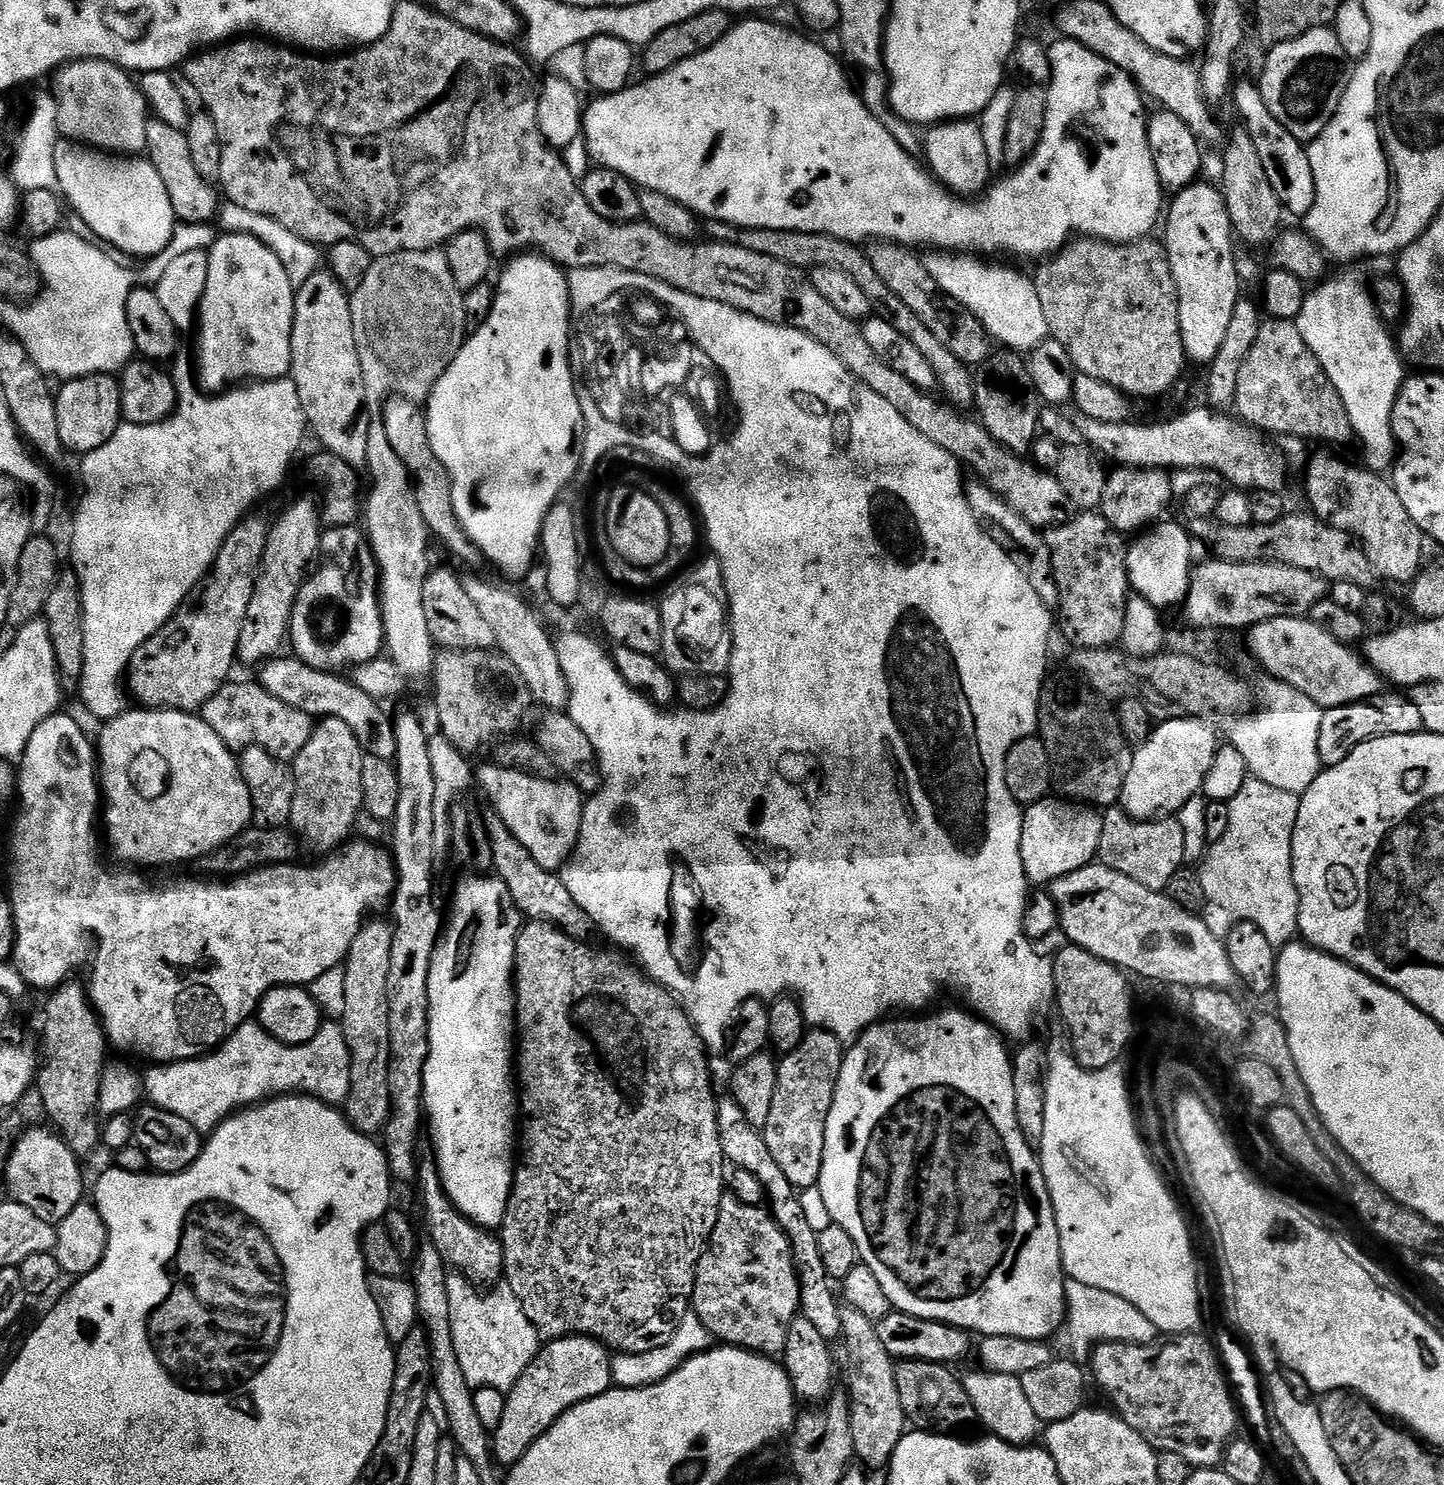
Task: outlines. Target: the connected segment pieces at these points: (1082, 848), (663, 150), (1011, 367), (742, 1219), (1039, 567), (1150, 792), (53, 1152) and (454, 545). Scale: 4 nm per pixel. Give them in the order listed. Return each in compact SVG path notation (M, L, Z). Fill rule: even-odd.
M1047 796L1024 811L1019 850L1029 883L1051 883L1074 870L1085 868L1099 855L1103 815L1089 805L1078 805L1058 796Z
M744 18L733 23L732 28L710 50L674 66L668 72L648 76L644 81L633 83L621 92L601 95L593 104L587 105L584 114L582 135L591 159L601 168L609 168L626 179L631 180L637 189L645 192L666 194L674 202L682 202L697 217L711 222L721 220L723 224L733 224L739 228L761 228L762 230L794 230L795 232L825 232L834 238L853 242L895 242L913 250L921 250L929 244L948 254L979 254L984 258L1004 258L1017 256L1020 260L1043 261L1051 258L1073 238L1106 240L1110 244L1130 244L1142 240L1157 224L1162 216L1162 205L1166 196L1160 186L1156 160L1148 141L1148 116L1144 112L1145 97L1135 80L1094 50L1076 40L1057 39L1056 45L1048 48L1052 63L1053 77L1047 85L1048 105L1046 106L1046 126L1038 146L1031 158L1019 168L1009 171L1005 180L997 179L983 194L972 198L957 198L943 184L937 182L931 171L913 153L903 149L894 136L886 131L882 122L866 110L864 99L859 91L848 81L844 68L823 48L815 44L807 35L799 36L780 24L771 24L768 18Z
M1000 350L1000 353L989 355L982 367L975 373L976 399L975 411L985 430L1002 445L1017 454L1031 453L1032 446L1040 432L1040 395L1032 387L1028 365L1023 355L1011 350Z
M731 1194L725 1195L718 1210L718 1222L714 1226L712 1236L708 1239L708 1246L705 1248L704 1253L701 1254L700 1261L696 1267L696 1281L690 1293L691 1300L693 1304L691 1304L691 1307L694 1309L696 1317L702 1322L702 1326L706 1326L709 1337L716 1339L717 1336L720 1339L717 1341L723 1342L725 1345L734 1348L744 1348L748 1352L759 1352L773 1358L779 1357L783 1353L786 1346L788 1328L801 1311L800 1278L796 1274L796 1265L792 1262L792 1247L790 1246L790 1242L782 1229L776 1225L776 1221L772 1219L771 1211L767 1207L758 1204L744 1204L736 1196Z
M969 479L964 486L964 497L970 506L970 514L974 514L978 526L992 541L1005 550L1018 548L1028 554L1030 566L1028 565L1026 571L1030 586L1036 591L1038 598L1042 600L1044 605L1050 610L1055 609L1060 603L1060 591L1054 582L1052 555L1049 547L1045 544L1041 531L1032 528L1030 522L1026 522L1026 518L1022 518L1022 514L1014 511L1003 498L994 494L994 490L990 490L990 486L986 486L981 480Z
M1166 720L1157 723L1147 742L1133 751L1130 774L1126 774L1119 807L1136 820L1154 820L1165 814L1179 813L1180 808L1186 806L1186 802L1190 802L1190 798L1201 795L1206 774L1210 774L1210 766L1214 766L1218 747L1218 739L1216 740L1208 724L1211 723L1204 720Z
M30 1128L12 1147L2 1180L3 1183L8 1183L8 1192L12 1195L9 1197L15 1203L26 1206L26 1210L38 1214L38 1218L42 1218L48 1224L57 1225L62 1218L66 1218L66 1214L70 1214L70 1210L74 1210L74 1206L78 1206L85 1199L84 1172L80 1169L81 1161L68 1149L68 1144L55 1131L52 1133L44 1128Z
M389 396L383 401L382 419L386 426L386 436L390 438L390 446L394 446L394 454L402 460L406 470L412 473L412 483L416 485L416 501L418 510L422 510L422 522L426 522L429 533L444 543L444 548L456 560L464 564L481 563L480 551L470 542L470 538L460 528L458 518L454 514L454 498L452 497L452 479L438 462L438 454L434 454L434 446L430 446L428 433L428 417L425 409L417 401L403 400L400 396Z

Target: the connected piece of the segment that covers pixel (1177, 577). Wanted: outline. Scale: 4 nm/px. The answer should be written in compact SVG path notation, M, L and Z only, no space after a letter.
M1157 523L1149 527L1136 540L1127 545L1128 550L1128 583L1135 595L1146 598L1155 608L1167 610L1183 605L1188 597L1188 583L1192 580L1194 559L1192 560L1193 537L1187 527L1178 524Z

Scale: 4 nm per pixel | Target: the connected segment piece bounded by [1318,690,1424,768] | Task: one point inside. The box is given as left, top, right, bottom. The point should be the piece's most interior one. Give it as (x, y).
(1344, 728)

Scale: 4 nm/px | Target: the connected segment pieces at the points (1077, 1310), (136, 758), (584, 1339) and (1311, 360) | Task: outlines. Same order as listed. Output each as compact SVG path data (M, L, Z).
M1066 1278L1064 1281L1064 1297L1067 1300L1065 1308L1066 1332L1072 1350L1071 1357L1078 1363L1089 1361L1095 1345L1101 1343L1116 1344L1152 1344L1157 1341L1160 1331L1154 1322L1146 1317L1133 1303L1119 1298L1106 1290L1095 1289L1076 1279Z
M143 706L132 710L126 710L118 718L107 721L100 732L100 744L98 740L98 787L102 793L102 832L108 835L108 844L112 852L121 860L121 865L136 866L141 864L144 868L160 868L163 864L184 864L187 860L199 861L210 852L230 842L238 834L242 834L245 828L252 824L252 799L250 790L240 773L240 761L234 755L232 749L206 726L206 722L199 715L191 712L177 712L175 710L157 710Z
M563 1336L560 1340L547 1341L537 1352L536 1357L526 1366L522 1378L506 1394L506 1414L502 1414L502 1422L491 1433L492 1454L500 1466L517 1464L526 1454L526 1450L538 1437L546 1434L550 1426L562 1414L566 1414L574 1406L586 1402L613 1387L612 1356L609 1349L598 1340L588 1336Z
M1265 319L1258 330L1258 338L1246 362L1242 362L1242 370L1238 373L1238 390L1236 391L1235 415L1245 424L1261 433L1277 432L1280 436L1301 436L1304 440L1325 440L1332 444L1335 440L1352 440L1354 433L1350 426L1350 414L1346 414L1346 406L1334 390L1334 382L1322 370L1318 358L1314 358L1314 350L1302 342L1302 334L1298 334L1295 320Z

